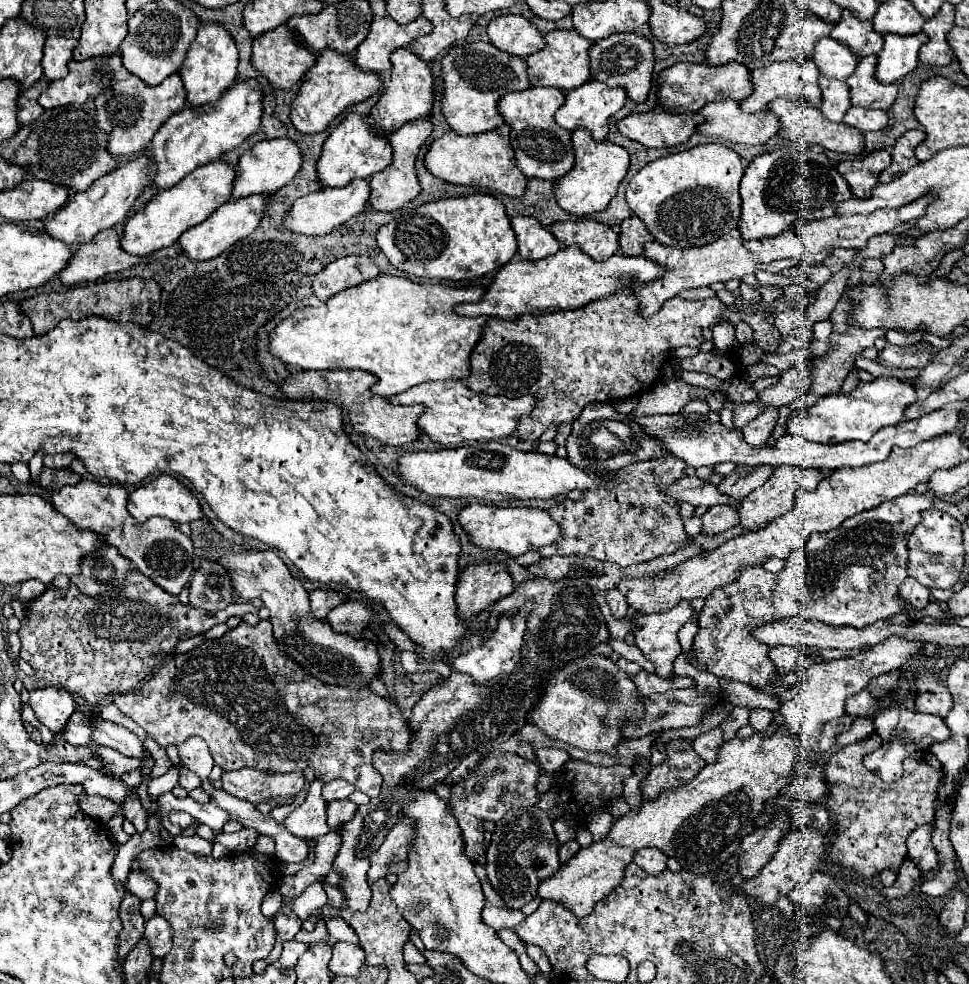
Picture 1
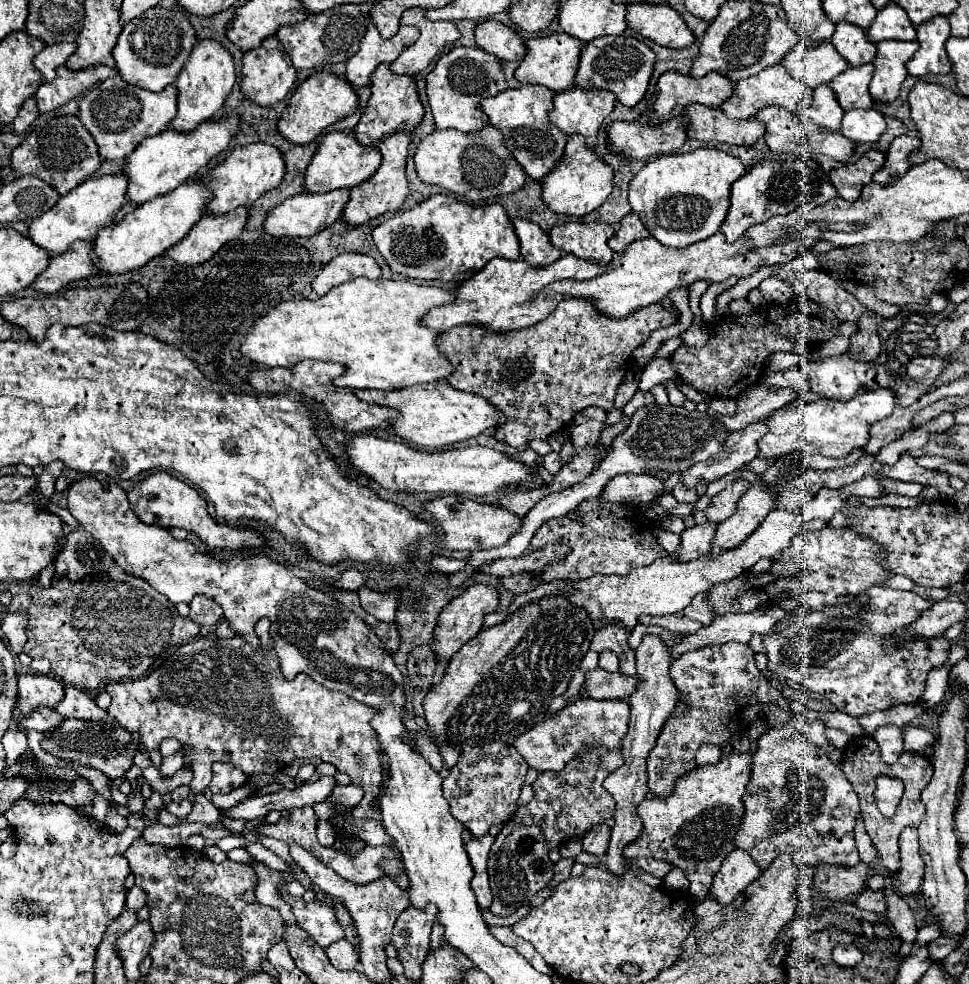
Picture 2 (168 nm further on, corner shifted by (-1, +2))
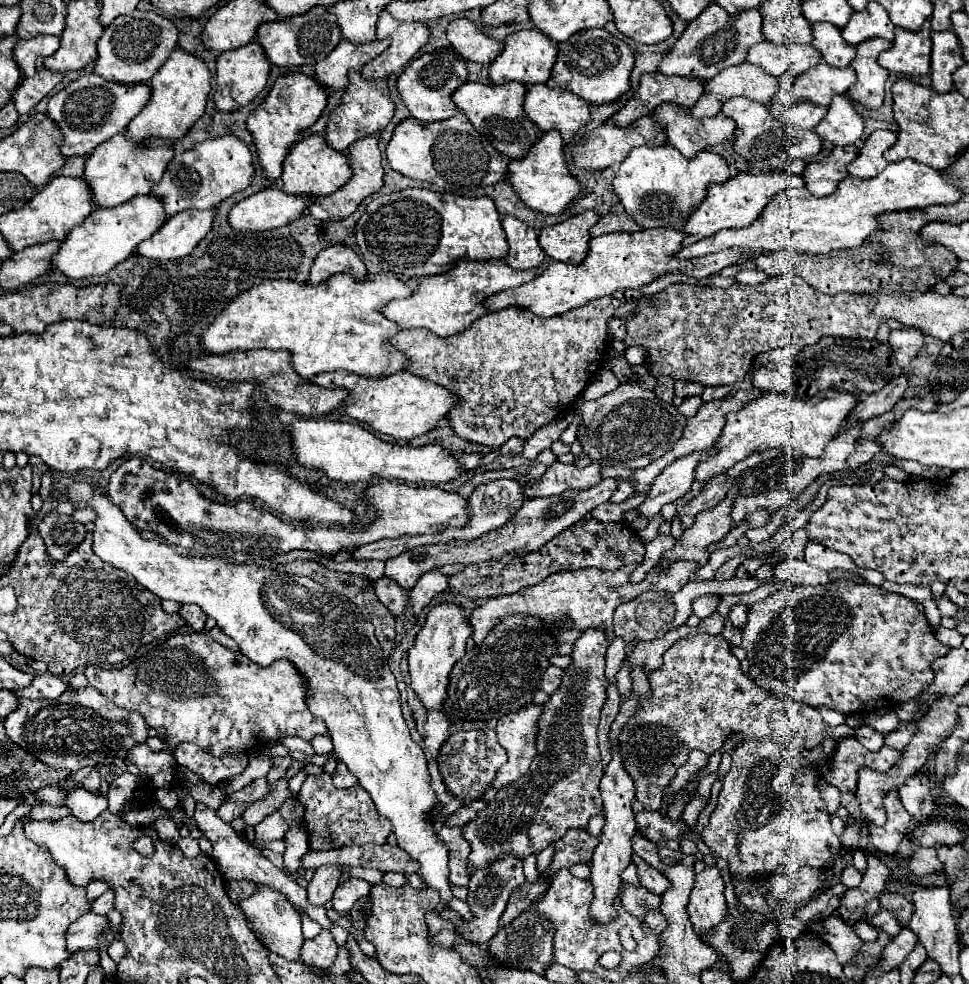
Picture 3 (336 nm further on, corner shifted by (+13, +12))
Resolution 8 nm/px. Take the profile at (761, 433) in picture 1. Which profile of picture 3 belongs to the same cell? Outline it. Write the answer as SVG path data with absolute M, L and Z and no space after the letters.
M713 448L705 450L705 452L693 452L689 456L683 456L679 460L675 460L673 464L669 464L653 482L645 502L637 508L639 514L647 520L653 520L653 516L659 514L659 510L669 504L675 502L677 498L681 498L685 492L689 492L693 480L695 480L695 468L701 460L709 458L713 452Z

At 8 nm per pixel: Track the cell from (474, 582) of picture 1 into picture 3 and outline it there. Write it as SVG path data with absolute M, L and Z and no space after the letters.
M439 604L431 608L431 612L427 614L425 626L417 634L415 644L407 654L411 688L421 700L425 710L443 710L443 702L449 686L449 672L453 670L453 664L457 664L457 660L465 656L469 636L471 636L471 628L463 608L455 604Z

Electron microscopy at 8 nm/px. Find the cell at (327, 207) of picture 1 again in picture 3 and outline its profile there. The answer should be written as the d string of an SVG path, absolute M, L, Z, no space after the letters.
M271 186L237 202L231 208L227 222L237 230L273 230L299 218L311 202L313 200L307 196L291 196Z

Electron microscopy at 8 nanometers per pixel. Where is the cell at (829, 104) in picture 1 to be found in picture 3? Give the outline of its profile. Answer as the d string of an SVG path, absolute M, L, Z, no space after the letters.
M799 102L795 106L783 108L779 118L789 126L813 130L825 114L827 114L827 106L817 106L817 104L811 104L811 102Z

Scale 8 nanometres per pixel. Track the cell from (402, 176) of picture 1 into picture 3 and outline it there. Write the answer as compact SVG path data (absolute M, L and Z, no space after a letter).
M367 136L363 140L357 140L347 150L347 158L349 158L349 166L353 170L353 176L341 190L337 190L331 196L321 196L309 206L309 214L315 220L341 220L341 218L347 218L357 210L357 206L363 202L363 198L379 192L379 188L383 186L383 168L381 168L381 152L377 148L377 142L379 142L377 136Z

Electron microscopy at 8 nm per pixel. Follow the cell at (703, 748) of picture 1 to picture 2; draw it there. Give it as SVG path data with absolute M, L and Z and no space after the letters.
M703 744L697 752L697 764L705 766L705 764L717 764L721 758L721 748L715 744Z

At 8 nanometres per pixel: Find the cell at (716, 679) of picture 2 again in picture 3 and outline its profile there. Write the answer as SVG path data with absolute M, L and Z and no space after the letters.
M695 634L687 640L681 638L663 654L663 666L649 674L649 686L651 696L639 700L637 712L619 734L623 768L635 782L635 798L649 812L661 810L663 790L693 748L713 754L729 734L741 734L743 740L777 740L783 748L797 752L813 750L825 736L835 740L855 736L855 728L845 724L831 728L817 710L795 702L785 704L773 698L771 692L755 686L741 672L739 660L731 654L729 642L723 636Z

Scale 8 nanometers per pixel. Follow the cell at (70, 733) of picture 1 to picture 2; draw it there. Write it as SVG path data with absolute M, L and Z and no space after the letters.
M37 708L33 710L33 714L29 718L19 718L19 726L27 732L27 730L37 730L41 734L47 734L51 730L57 730L59 724L65 718L59 716L59 712L55 712L53 708Z

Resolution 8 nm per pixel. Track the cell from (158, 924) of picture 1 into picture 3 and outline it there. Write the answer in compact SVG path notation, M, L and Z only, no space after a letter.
M87 912L85 916L77 918L67 928L67 934L65 934L69 952L75 954L77 950L97 948L99 946L99 938L101 938L105 928L107 928L107 918L105 916L97 916L93 912Z

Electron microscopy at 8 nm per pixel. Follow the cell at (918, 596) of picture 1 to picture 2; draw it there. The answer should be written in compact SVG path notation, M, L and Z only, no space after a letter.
M889 586L869 588L867 594L871 600L865 608L859 608L859 604L855 600L851 600L841 606L825 606L823 610L811 610L811 608L795 610L793 616L779 626L777 636L763 638L767 658L769 658L769 670L779 674L785 680L795 680L797 684L809 688L811 692L827 696L831 700L831 704L835 704L841 712L847 712L851 716L863 716L863 714L871 714L877 710L893 708L897 704L917 702L923 694L929 670L935 666L941 666L947 660L949 642L943 636L931 638L931 640L917 638L915 642L885 654L885 650L883 650L883 646L887 642L885 638L889 638L899 628L909 626L915 618L919 618L919 614L923 610L931 608L931 604L915 592L893 590Z

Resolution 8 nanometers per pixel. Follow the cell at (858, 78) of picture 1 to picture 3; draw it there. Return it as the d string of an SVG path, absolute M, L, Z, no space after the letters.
M821 62L795 78L783 74L779 82L779 92L777 96L773 96L769 104L793 106L797 102L813 102L829 106L831 98L835 94L845 94L853 82L855 82L855 72L851 66L841 70Z

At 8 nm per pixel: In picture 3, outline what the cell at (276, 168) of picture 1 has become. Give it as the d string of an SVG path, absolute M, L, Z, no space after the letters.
M211 138L197 144L191 150L175 154L173 160L167 164L161 182L155 184L149 194L163 202L163 210L167 216L173 216L189 208L207 210L215 208L219 202L233 196L235 192L245 190L251 182L253 172L253 156L239 138Z

